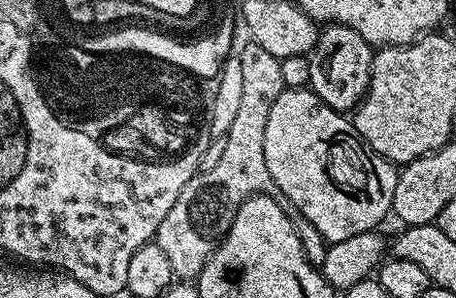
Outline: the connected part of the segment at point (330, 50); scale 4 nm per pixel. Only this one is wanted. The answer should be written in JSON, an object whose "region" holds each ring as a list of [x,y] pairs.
{"region":[[[326,24],[318,31],[318,39],[308,57],[310,60],[310,85],[324,104],[339,112],[353,112],[362,103],[366,89],[372,76],[372,60],[375,47],[369,46],[360,36],[360,32],[352,32],[344,24]]]}

